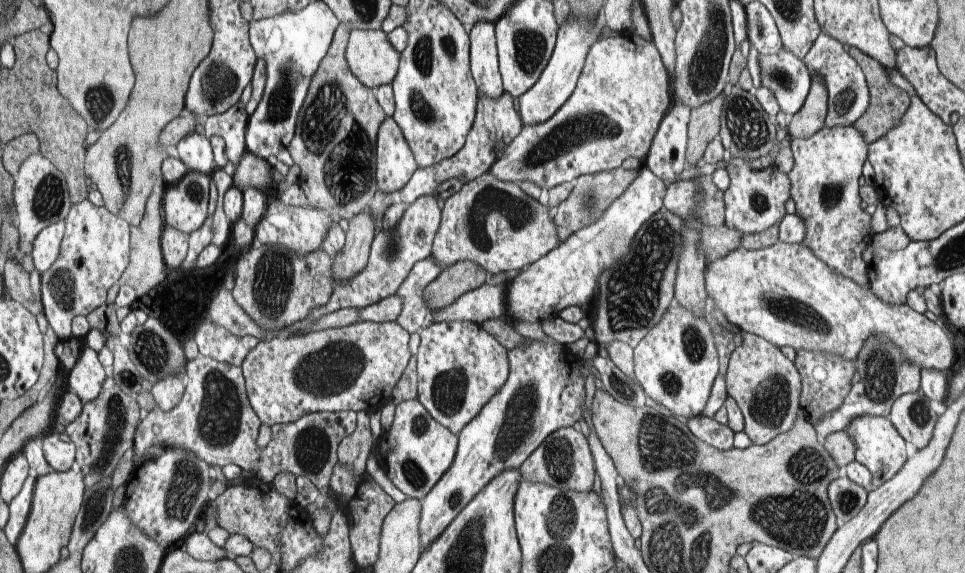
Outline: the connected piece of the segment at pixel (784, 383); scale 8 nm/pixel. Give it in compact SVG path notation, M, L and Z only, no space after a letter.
M742 331L742 336L742 344L732 352L725 375L727 394L739 404L743 411L743 417L746 421L744 432L750 437L751 444L764 446L779 434L788 432L794 426L797 416L801 414L801 376L794 362L784 356L775 344L746 331Z

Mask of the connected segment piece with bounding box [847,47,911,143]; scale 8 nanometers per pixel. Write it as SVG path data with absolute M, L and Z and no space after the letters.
M849 47L847 49L850 56L860 65L867 80L869 95L871 96L866 112L864 112L852 126L862 134L862 138L864 138L866 142L873 143L876 139L886 134L892 126L898 126L898 124L900 124L898 120L902 120L902 116L904 116L904 112L908 110L908 104L910 104L911 101L910 98L908 98L908 93L904 91L904 89L892 84L892 80L888 78L887 68L885 66L882 66L877 60L874 60L874 58L870 58L870 56L864 54L864 52L860 52L857 48Z

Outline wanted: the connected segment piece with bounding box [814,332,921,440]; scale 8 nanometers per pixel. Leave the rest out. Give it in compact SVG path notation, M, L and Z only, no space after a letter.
M884 332L878 336L868 336L868 340L864 342L855 364L860 375L860 381L852 385L852 390L848 391L842 406L838 410L824 414L824 418L818 424L814 424L814 428L822 440L833 432L846 430L846 426L858 416L868 414L888 417L891 413L892 404L900 396L914 393L921 388L920 366L908 362L902 356L902 350L898 350L898 346Z

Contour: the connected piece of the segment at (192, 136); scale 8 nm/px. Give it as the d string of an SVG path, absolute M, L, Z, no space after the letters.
M196 131L187 134L176 144L176 150L178 150L178 158L192 172L200 172L200 174L210 176L218 167L214 160L210 138L206 134Z

